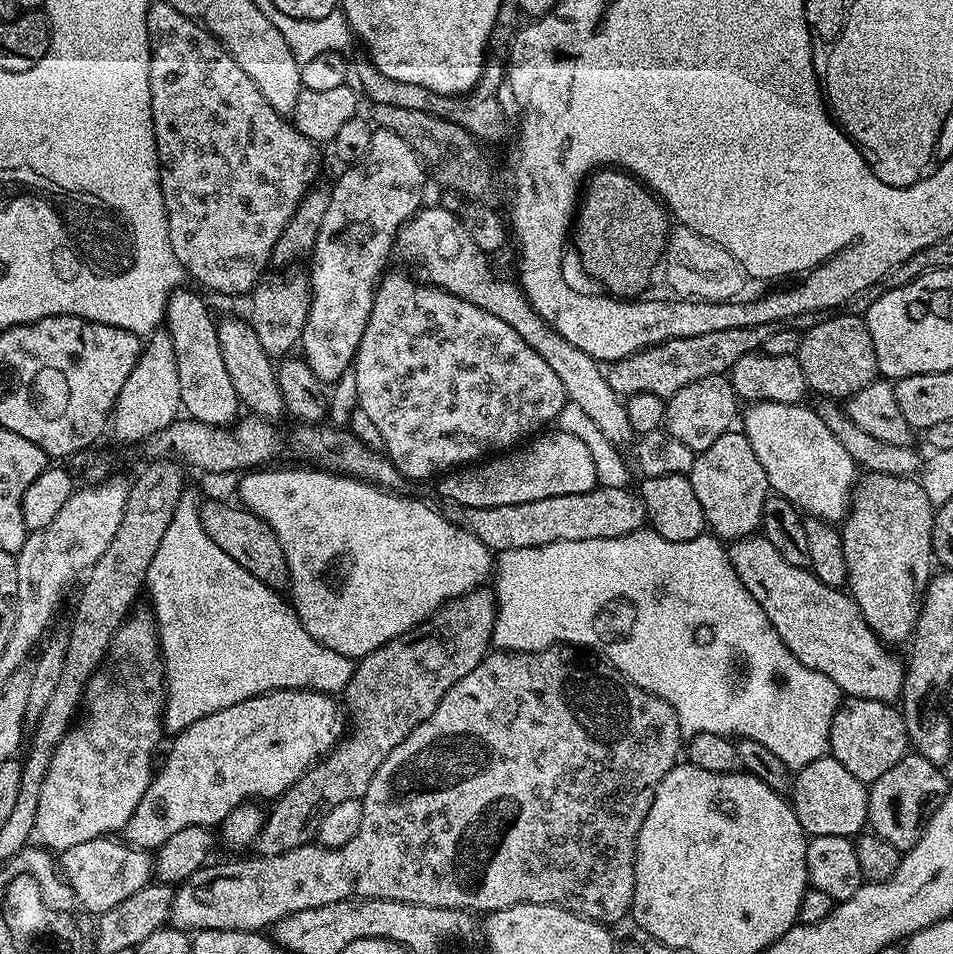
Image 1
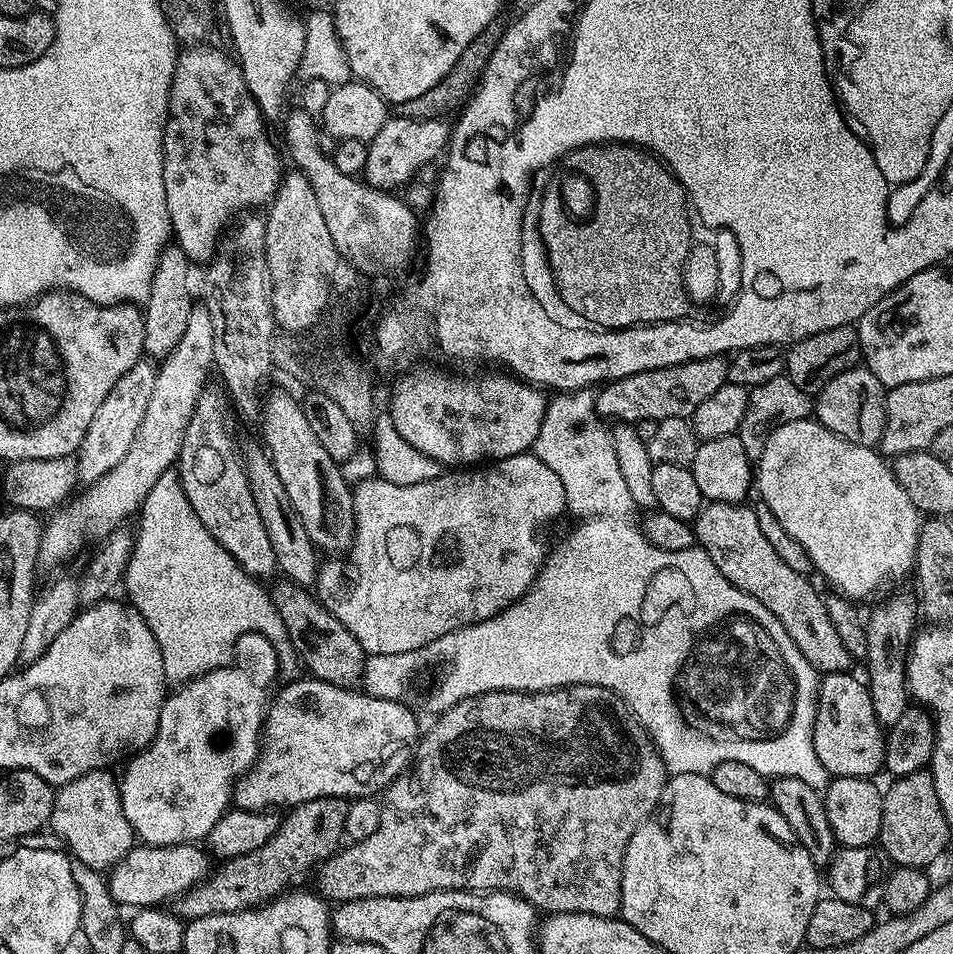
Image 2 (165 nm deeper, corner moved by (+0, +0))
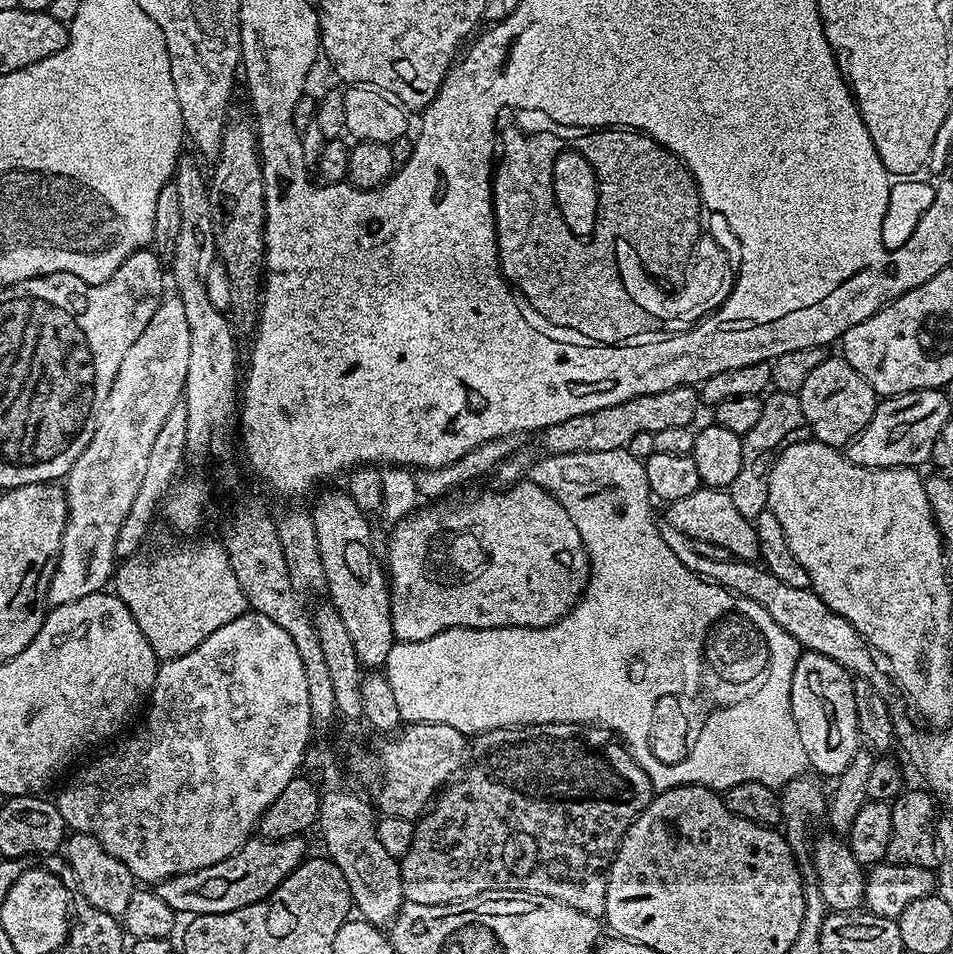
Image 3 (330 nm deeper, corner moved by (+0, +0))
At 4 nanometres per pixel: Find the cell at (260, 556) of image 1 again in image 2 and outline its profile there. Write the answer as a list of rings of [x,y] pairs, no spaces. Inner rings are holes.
[[[283,578],[276,582],[270,588],[270,595],[282,618],[282,626],[286,626],[299,663],[303,667],[305,664],[317,680],[330,682],[339,688],[355,689],[364,679],[366,659],[362,646],[358,646],[358,638],[354,638],[354,634],[350,634],[350,630],[346,630],[342,622],[334,619],[307,587]]]

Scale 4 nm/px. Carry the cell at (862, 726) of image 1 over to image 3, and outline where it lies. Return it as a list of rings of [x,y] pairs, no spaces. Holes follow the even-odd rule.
[[[807,650],[801,651],[790,682],[789,706],[798,726],[798,738],[802,738],[806,749],[806,758],[813,769],[830,778],[840,776],[862,747],[852,682],[853,677],[838,666],[838,662]]]

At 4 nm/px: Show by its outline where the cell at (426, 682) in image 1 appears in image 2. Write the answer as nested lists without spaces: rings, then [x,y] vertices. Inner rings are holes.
[[[333,796],[295,805],[289,811],[292,813],[281,819],[274,838],[264,846],[250,850],[245,856],[223,861],[217,872],[215,869],[207,879],[179,897],[174,904],[176,915],[187,922],[223,912],[245,912],[281,895],[295,876],[311,873],[341,847],[340,836],[342,840],[348,823],[348,805],[349,801]]]

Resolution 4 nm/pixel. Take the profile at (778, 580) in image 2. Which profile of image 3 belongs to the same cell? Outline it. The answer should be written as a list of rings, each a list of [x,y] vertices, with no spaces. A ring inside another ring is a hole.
[[[701,486],[694,494],[687,498],[678,498],[667,505],[666,518],[682,534],[686,534],[689,540],[705,540],[723,548],[729,557],[737,560],[755,561],[760,554],[758,546],[758,534],[753,521],[738,514],[734,502],[730,502],[727,491]]]

